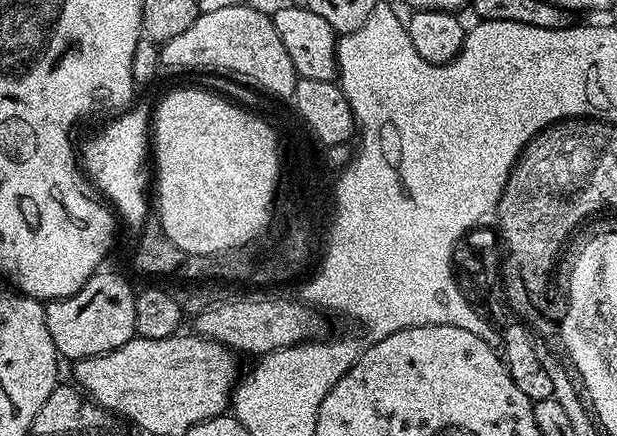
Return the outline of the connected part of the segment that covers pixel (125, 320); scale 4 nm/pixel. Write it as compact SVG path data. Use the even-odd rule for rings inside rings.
M99 269L75 295L63 299L52 299L45 304L48 333L52 333L52 345L56 345L59 356L63 360L77 361L96 357L108 353L112 349L120 349L136 335L136 301L134 300L135 288L130 288L130 283L122 275L114 271Z

